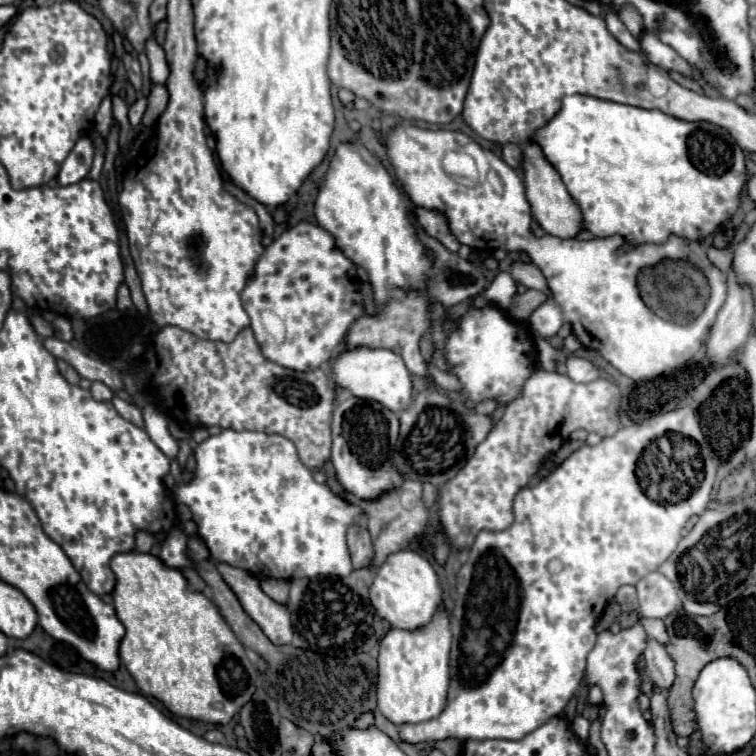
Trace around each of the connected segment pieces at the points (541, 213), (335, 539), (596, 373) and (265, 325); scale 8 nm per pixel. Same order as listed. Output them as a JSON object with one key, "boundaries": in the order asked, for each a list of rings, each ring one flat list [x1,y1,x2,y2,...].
{"boundaries":[[[528,141,522,145,522,173,524,173,524,185,526,185,526,199,532,207,534,219,540,223,540,227,556,237,572,239,582,229,582,217,578,211,578,205,566,191,560,173,554,169,552,163,542,153,542,147,534,141]],[[224,429,202,441,194,449,194,455,196,471,192,481,174,485,172,493,178,503,190,507,198,533,216,561,246,569,258,579,262,579,262,573,264,577,294,581,316,575,346,577,354,571,346,545,346,529,354,523,362,523,366,511,360,505,338,497,326,483,316,483,312,471,300,463,294,443,286,437,276,433]],[[570,357,566,361,566,367,568,367,568,371,566,371,568,377,574,379,576,383,590,383,600,377,600,369,582,357]],[[298,223,284,231,270,247,266,247,262,259,256,265,256,275,250,279,242,293,242,303,252,319,254,337,262,353,288,369,294,371,314,371,330,361,336,353,334,349,344,341,350,323,362,313,362,299,358,297,354,263,338,251,330,233,312,223]]]}

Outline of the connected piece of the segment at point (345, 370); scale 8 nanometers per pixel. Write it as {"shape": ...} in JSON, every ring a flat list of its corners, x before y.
{"shape":[[340,347,336,357,330,361,330,373,334,381,352,395,374,399,394,413,404,411,412,405,412,375,406,369,402,357,390,349,356,347,352,351,344,351,344,347]]}

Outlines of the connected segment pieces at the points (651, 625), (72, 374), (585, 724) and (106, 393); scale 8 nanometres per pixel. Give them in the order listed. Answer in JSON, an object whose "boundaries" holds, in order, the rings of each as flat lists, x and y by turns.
{"boundaries":[[[646,619,644,627,646,627,646,633,648,633,652,639,656,639,658,643,666,645,666,643,670,641,668,631,666,631,666,627,664,627,664,621,662,621,662,619]],[[58,361,58,369,60,369,60,373,62,373,62,377,68,381,68,383,72,383,72,385,78,385,78,381,80,381,80,375,66,363,66,361]],[[576,717,576,719,572,721,572,729,574,729,574,733,576,733,582,741,588,741,588,729,590,729,590,721,588,721,588,719]],[[94,381,94,383,92,383,90,393,92,393,92,397,94,397,96,401,112,401,112,397,114,397,114,393,112,393,104,383,100,383,100,381]]]}

